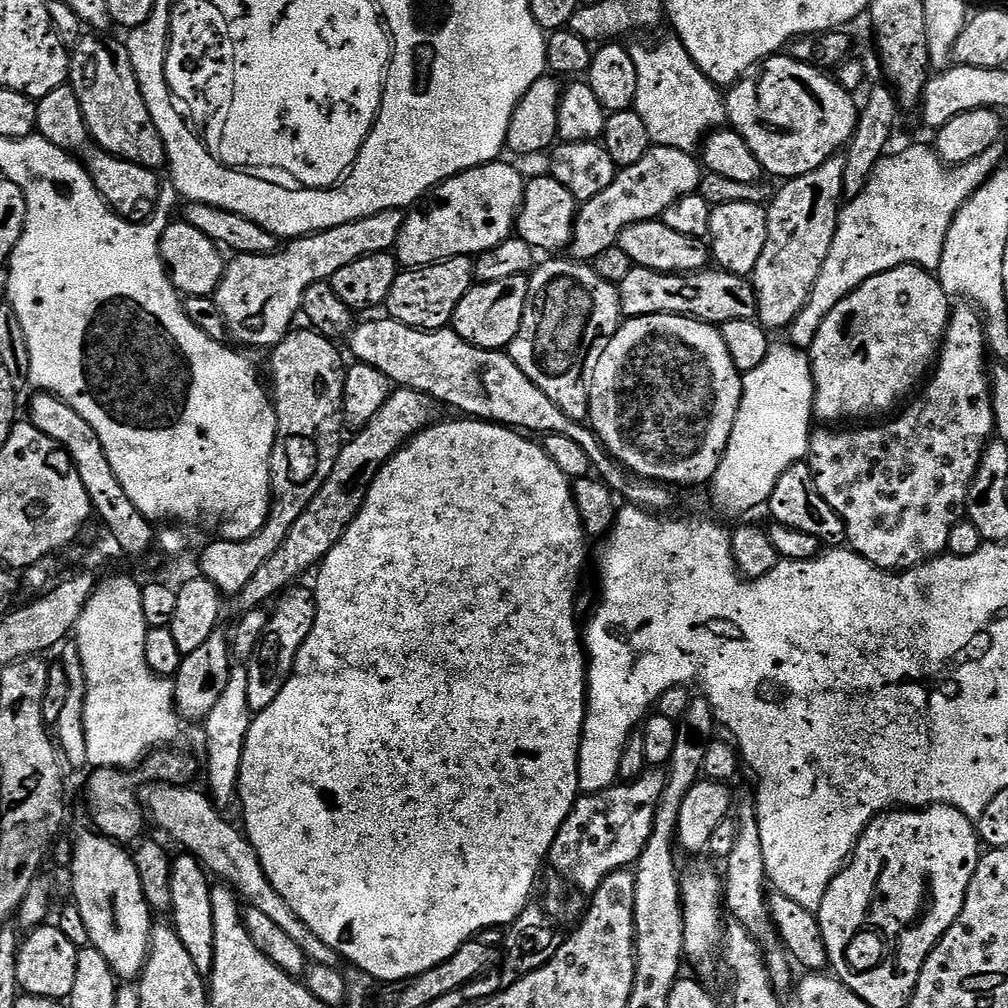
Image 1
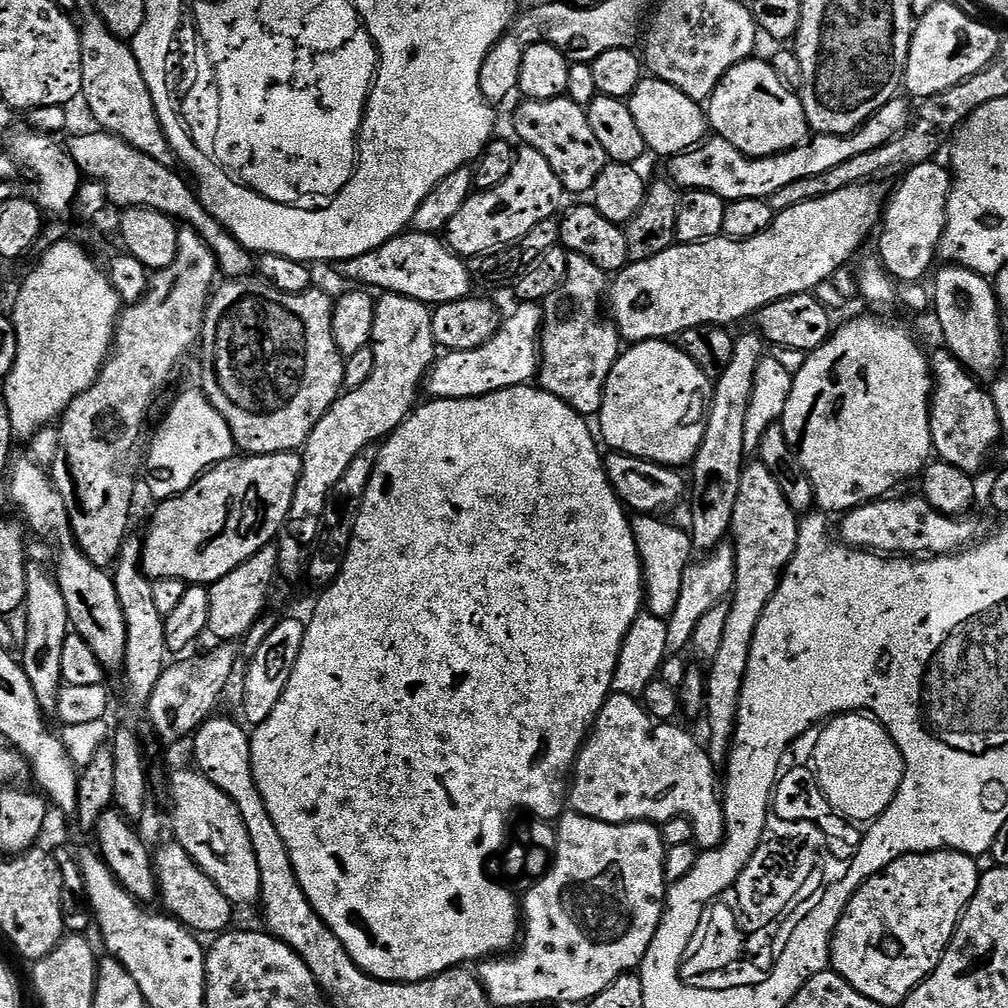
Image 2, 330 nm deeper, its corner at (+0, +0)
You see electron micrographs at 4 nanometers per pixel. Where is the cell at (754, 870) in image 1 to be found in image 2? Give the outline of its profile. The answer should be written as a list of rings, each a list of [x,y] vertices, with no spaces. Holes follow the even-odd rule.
[[[758,458],[753,459],[753,464],[752,461],[745,463],[744,473],[738,482],[738,498],[734,502],[734,518],[730,529],[736,549],[736,585],[732,588],[728,604],[722,644],[706,668],[704,706],[708,728],[712,731],[712,737],[706,740],[706,747],[713,764],[717,766],[723,765],[730,755],[754,634],[770,598],[774,598],[778,590],[788,563],[794,558],[800,526],[798,513],[790,506],[790,502],[786,502],[786,494],[782,494],[774,474],[770,474],[770,470],[766,470]]]

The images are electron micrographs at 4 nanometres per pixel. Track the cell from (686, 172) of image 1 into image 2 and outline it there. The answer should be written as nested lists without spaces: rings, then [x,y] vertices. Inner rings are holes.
[[[897,98],[886,102],[886,106],[882,106],[882,110],[874,113],[865,124],[860,128],[855,128],[848,136],[821,136],[816,134],[807,142],[797,144],[788,152],[779,152],[773,156],[745,156],[734,146],[730,146],[730,142],[719,138],[708,138],[688,152],[671,157],[667,161],[669,172],[667,175],[677,189],[706,190],[710,194],[718,194],[718,198],[722,198],[725,202],[741,200],[742,198],[767,200],[768,197],[778,194],[778,190],[782,190],[782,186],[788,185],[789,182],[798,182],[798,178],[814,178],[814,174],[826,174],[826,170],[840,165],[841,162],[848,162],[850,158],[854,158],[854,154],[864,154],[870,150],[876,150],[878,146],[893,140],[899,132],[905,132],[914,119],[914,108],[907,104],[907,102],[909,103],[907,99],[904,99],[905,101],[903,99]]]

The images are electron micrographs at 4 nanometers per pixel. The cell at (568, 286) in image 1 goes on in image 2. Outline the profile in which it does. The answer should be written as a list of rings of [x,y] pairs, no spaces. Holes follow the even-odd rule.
[[[569,253],[567,258],[567,278],[559,289],[552,292],[542,304],[542,325],[539,348],[541,361],[538,369],[539,387],[554,394],[557,400],[571,408],[573,413],[581,417],[597,415],[604,397],[605,383],[610,370],[616,365],[622,351],[622,337],[609,319],[602,319],[599,313],[602,299],[607,293],[610,280],[606,271],[598,267],[587,256]]]

